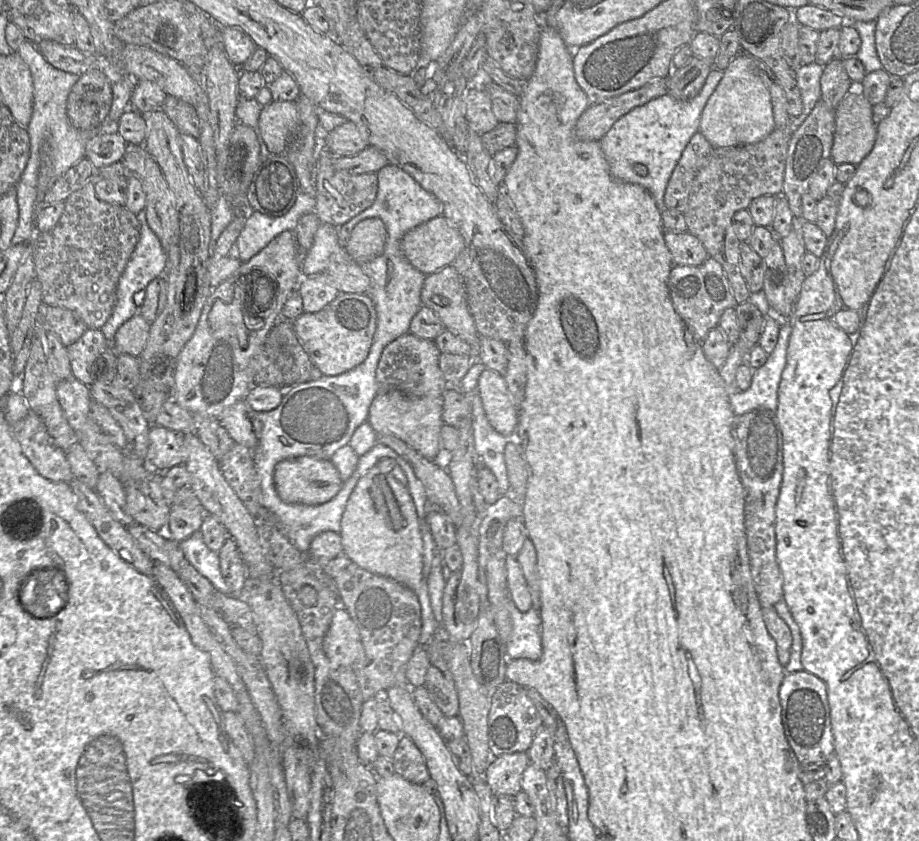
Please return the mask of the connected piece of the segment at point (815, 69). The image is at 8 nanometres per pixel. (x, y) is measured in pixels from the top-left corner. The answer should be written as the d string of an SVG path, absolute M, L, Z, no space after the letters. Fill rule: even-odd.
M814 61L810 64L801 64L796 71L796 81L802 98L803 111L799 116L791 117L792 132L804 122L821 98L820 79L824 66Z

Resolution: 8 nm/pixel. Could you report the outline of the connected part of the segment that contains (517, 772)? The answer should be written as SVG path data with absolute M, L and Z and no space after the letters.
M527 752L499 756L486 771L486 781L493 795L507 795L514 798L522 791L521 777L529 763Z

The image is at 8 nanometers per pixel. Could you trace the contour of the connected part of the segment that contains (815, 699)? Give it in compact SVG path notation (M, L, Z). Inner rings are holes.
M805 670L785 673L779 689L779 699L784 733L799 765L823 766L829 757L834 755L827 685Z

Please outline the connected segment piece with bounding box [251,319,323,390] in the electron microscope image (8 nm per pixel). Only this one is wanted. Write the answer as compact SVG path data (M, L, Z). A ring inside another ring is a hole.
M280 319L268 333L265 342L251 361L253 384L279 387L282 390L307 382L319 375L298 339L293 321Z

